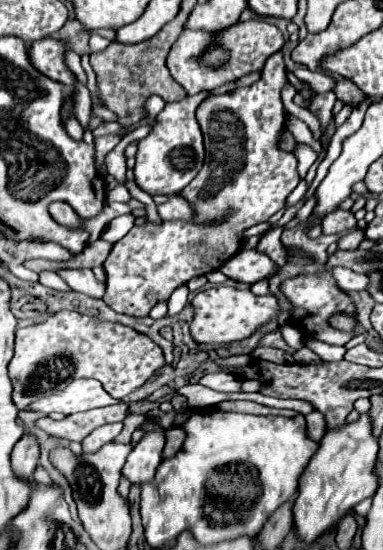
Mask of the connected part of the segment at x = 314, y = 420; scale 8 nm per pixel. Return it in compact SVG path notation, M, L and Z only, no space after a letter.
M317 410L317 412L307 414L305 418L307 418L307 432L309 432L309 436L315 442L321 442L321 438L327 432L327 426L323 426L323 414L319 414L319 410Z

